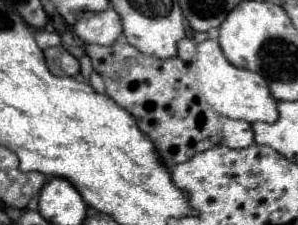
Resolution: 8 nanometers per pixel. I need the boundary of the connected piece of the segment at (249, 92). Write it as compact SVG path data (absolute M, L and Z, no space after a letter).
M204 40L196 46L196 54L190 60L190 66L196 74L196 80L204 92L206 102L210 108L218 114L224 114L228 118L240 118L246 122L274 122L278 118L276 100L270 96L270 90L264 82L264 78L256 72L236 68L228 62L228 58L222 54L216 40Z

